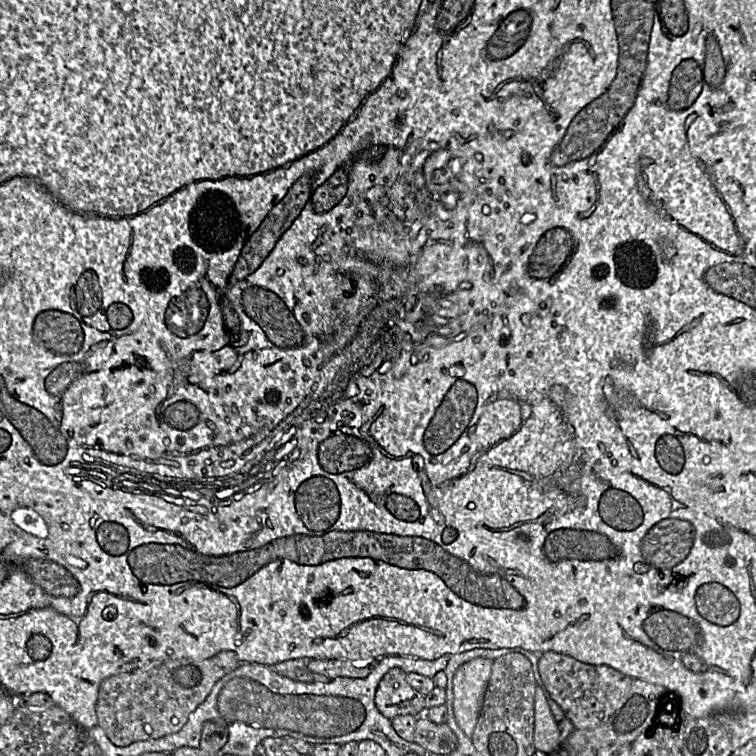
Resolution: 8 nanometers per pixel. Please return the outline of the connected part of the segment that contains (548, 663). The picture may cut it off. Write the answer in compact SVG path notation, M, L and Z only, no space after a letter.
M553 651L542 653L538 661L542 687L560 706L576 730L598 727L607 721L631 689L633 678L608 665L593 665Z

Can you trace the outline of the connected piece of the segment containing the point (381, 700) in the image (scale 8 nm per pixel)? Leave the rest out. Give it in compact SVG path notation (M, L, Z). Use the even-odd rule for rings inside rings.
M391 668L380 680L375 693L375 705L388 719L398 715L424 715L425 696L407 682L407 673L401 668Z

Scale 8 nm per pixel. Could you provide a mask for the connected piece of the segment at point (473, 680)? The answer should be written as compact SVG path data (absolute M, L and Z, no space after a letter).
M478 657L462 664L453 678L455 720L471 738L483 705L493 660Z

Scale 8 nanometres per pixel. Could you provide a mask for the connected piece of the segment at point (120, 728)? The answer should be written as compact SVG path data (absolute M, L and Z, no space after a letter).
M225 650L204 660L169 659L151 662L131 672L104 679L98 689L97 725L116 746L128 746L136 741L157 739L178 732L192 713L210 694L215 683L241 665L233 651Z

